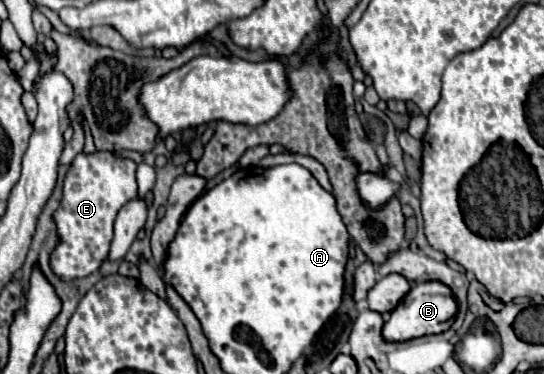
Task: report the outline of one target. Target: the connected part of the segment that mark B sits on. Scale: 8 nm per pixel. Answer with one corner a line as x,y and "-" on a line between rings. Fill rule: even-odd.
440,281
418,283
392,311
390,321
382,329
382,337
390,343
396,343
396,341
408,341
408,339
424,337
424,335
442,333
450,327
450,321
454,315
456,315
456,299
450,293
450,289
446,289
446,285
442,285

